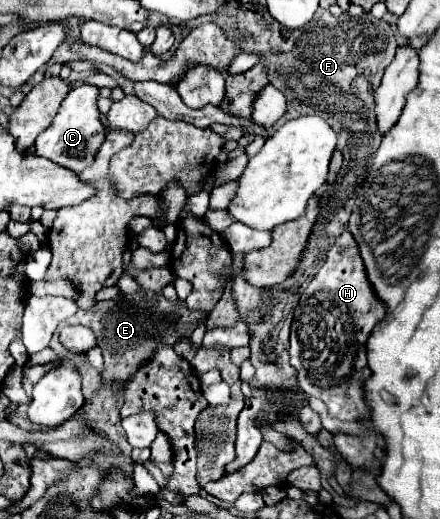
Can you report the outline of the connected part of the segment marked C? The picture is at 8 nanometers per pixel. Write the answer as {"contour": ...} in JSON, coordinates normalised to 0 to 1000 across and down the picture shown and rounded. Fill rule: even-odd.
{"contour":[[[184,160],[170,168],[148,195],[134,206],[130,225],[120,229],[120,241],[93,256],[80,272],[80,295],[93,303],[116,306],[120,314],[134,314],[139,322],[161,326],[166,333],[184,333],[193,322],[207,322],[216,310],[220,291],[230,287],[243,245],[230,237],[230,214],[220,210],[220,191],[225,191],[225,168],[207,160]]]}

